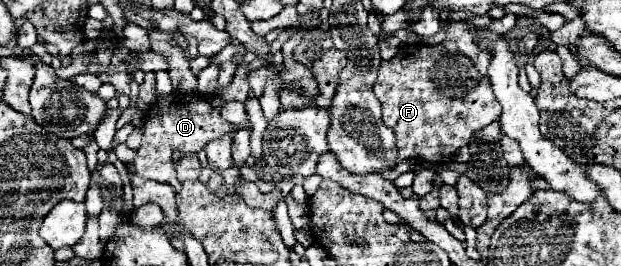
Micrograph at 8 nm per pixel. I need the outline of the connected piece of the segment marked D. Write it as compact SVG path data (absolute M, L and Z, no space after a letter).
M173 91L167 97L157 97L157 101L151 105L149 111L149 121L143 125L143 143L137 149L137 159L135 159L135 171L141 177L155 179L155 181L165 181L173 185L177 191L181 189L179 179L175 177L175 167L171 163L171 151L181 149L185 153L199 153L209 141L233 133L235 125L227 123L219 109L213 109L209 105L209 97L203 97L199 93L185 93L185 91Z

